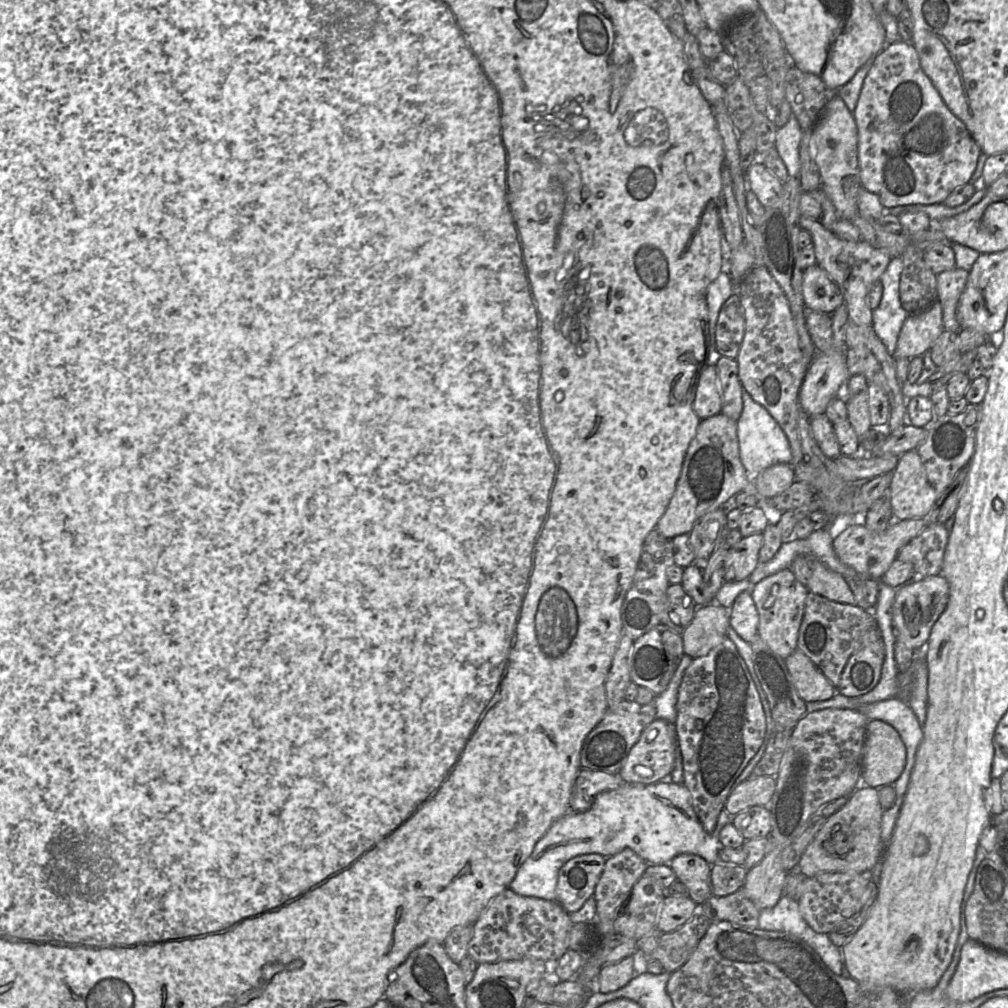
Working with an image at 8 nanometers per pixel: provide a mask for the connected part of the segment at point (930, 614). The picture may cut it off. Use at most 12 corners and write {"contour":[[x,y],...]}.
{"contour":[[942,575],[895,589],[896,641],[927,643],[950,593]]}

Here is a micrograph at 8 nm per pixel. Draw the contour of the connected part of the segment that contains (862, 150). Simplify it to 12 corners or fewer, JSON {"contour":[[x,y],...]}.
{"contour":[[912,43],[876,55],[853,116],[885,209],[943,203],[982,151]]}

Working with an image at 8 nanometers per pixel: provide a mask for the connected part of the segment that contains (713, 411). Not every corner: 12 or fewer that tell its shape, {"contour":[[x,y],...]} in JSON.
{"contour":[[717,368],[701,372],[693,409],[701,420],[721,412]]}

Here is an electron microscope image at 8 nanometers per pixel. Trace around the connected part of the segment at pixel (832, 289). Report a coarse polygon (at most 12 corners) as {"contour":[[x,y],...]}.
{"contour":[[817,264],[803,272],[806,309],[831,315],[840,287]]}

